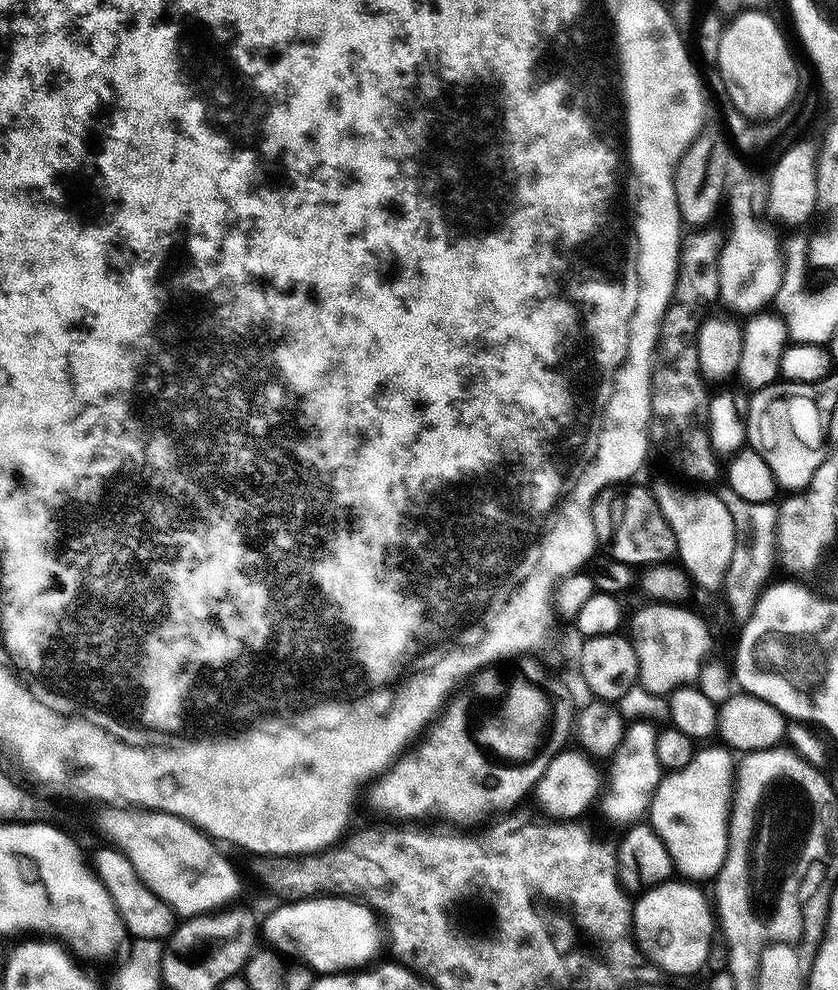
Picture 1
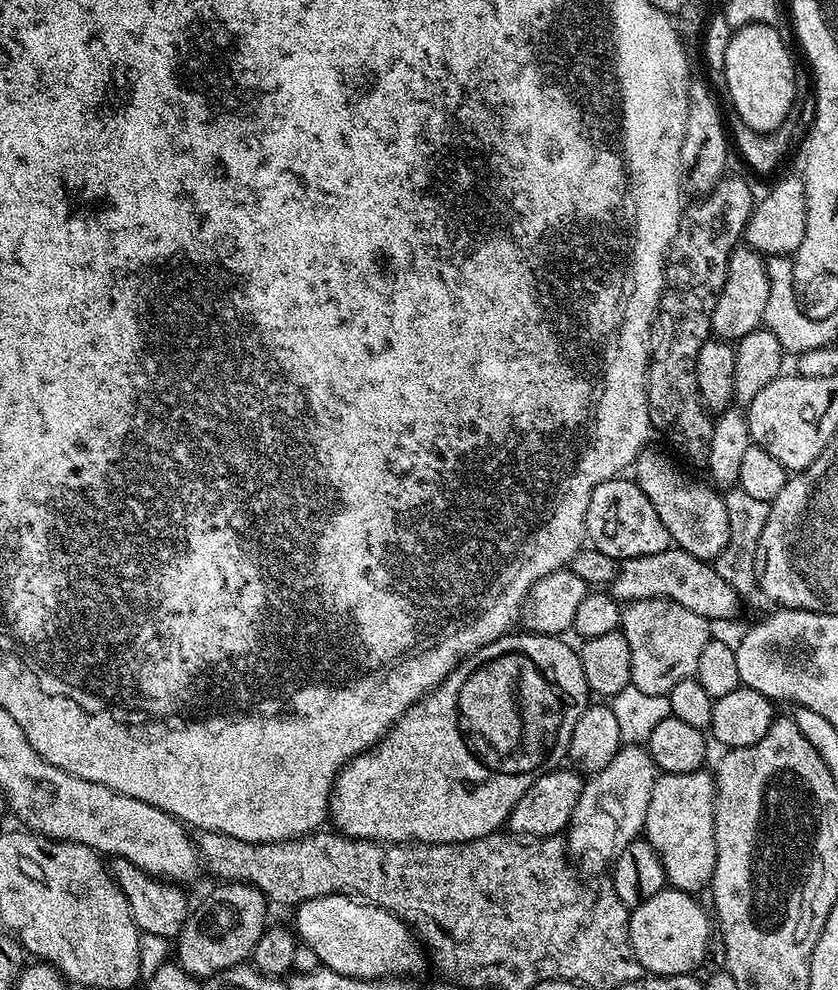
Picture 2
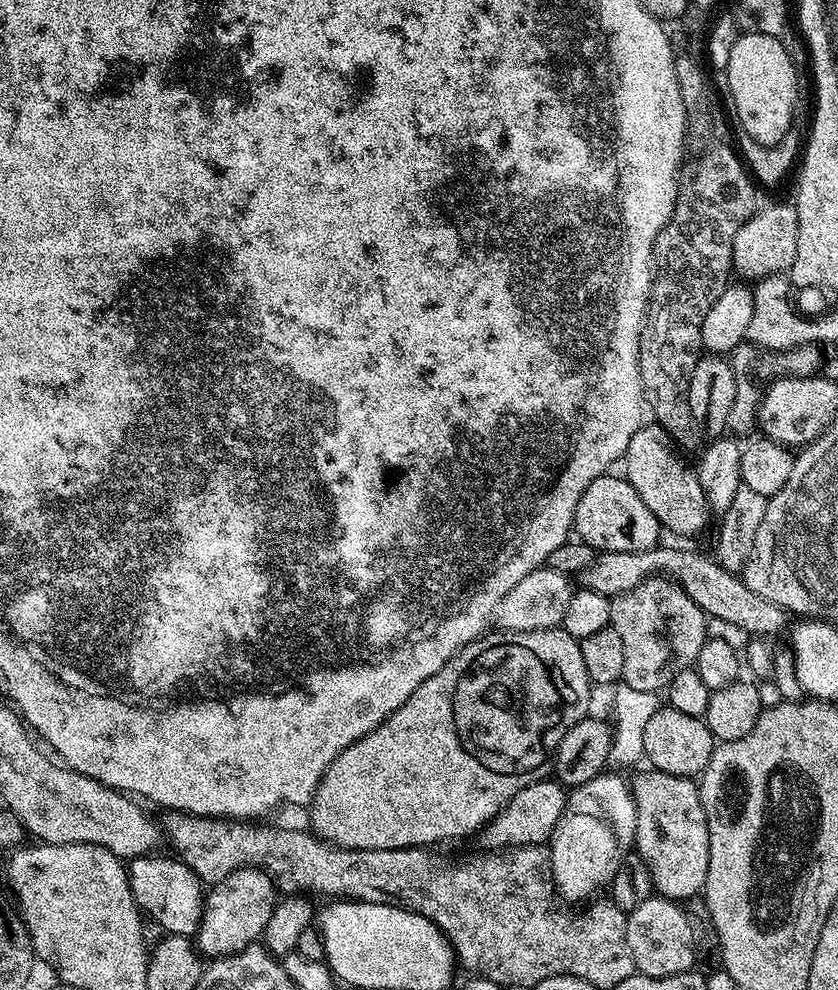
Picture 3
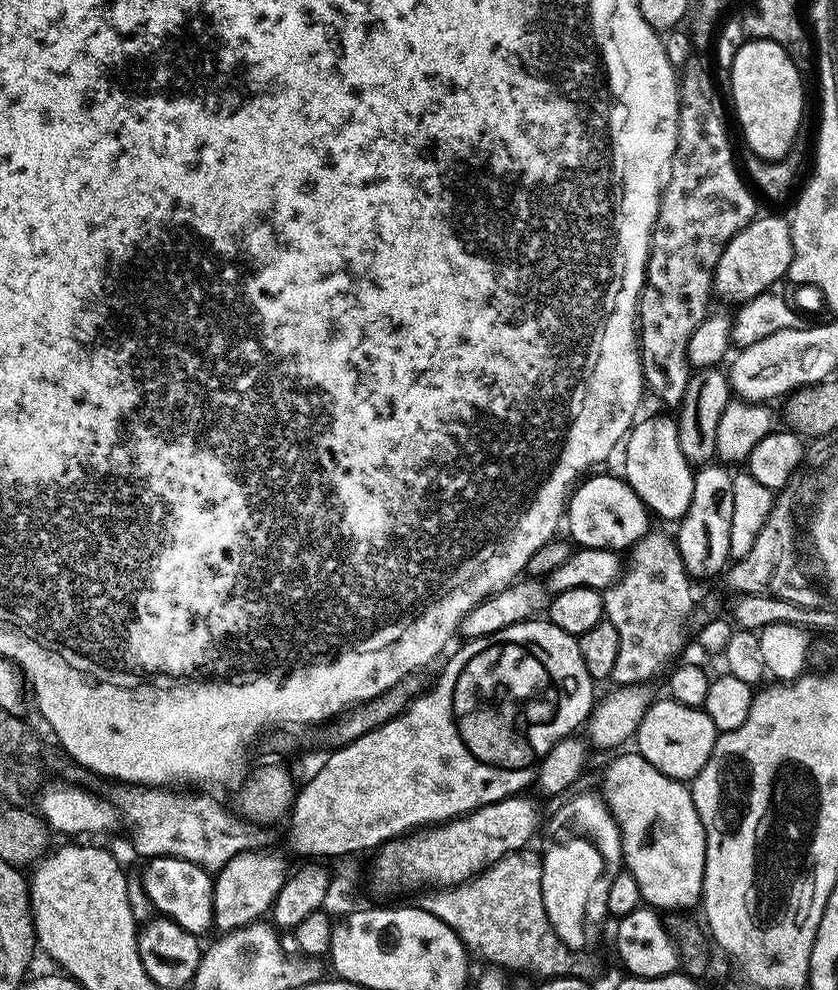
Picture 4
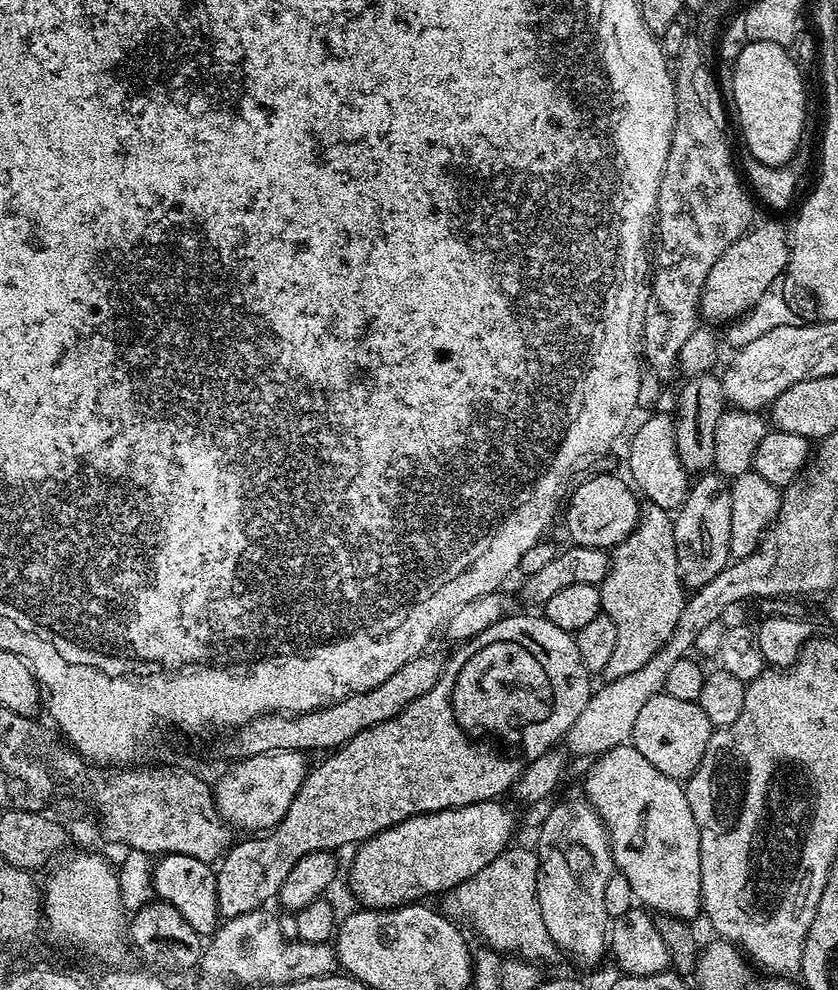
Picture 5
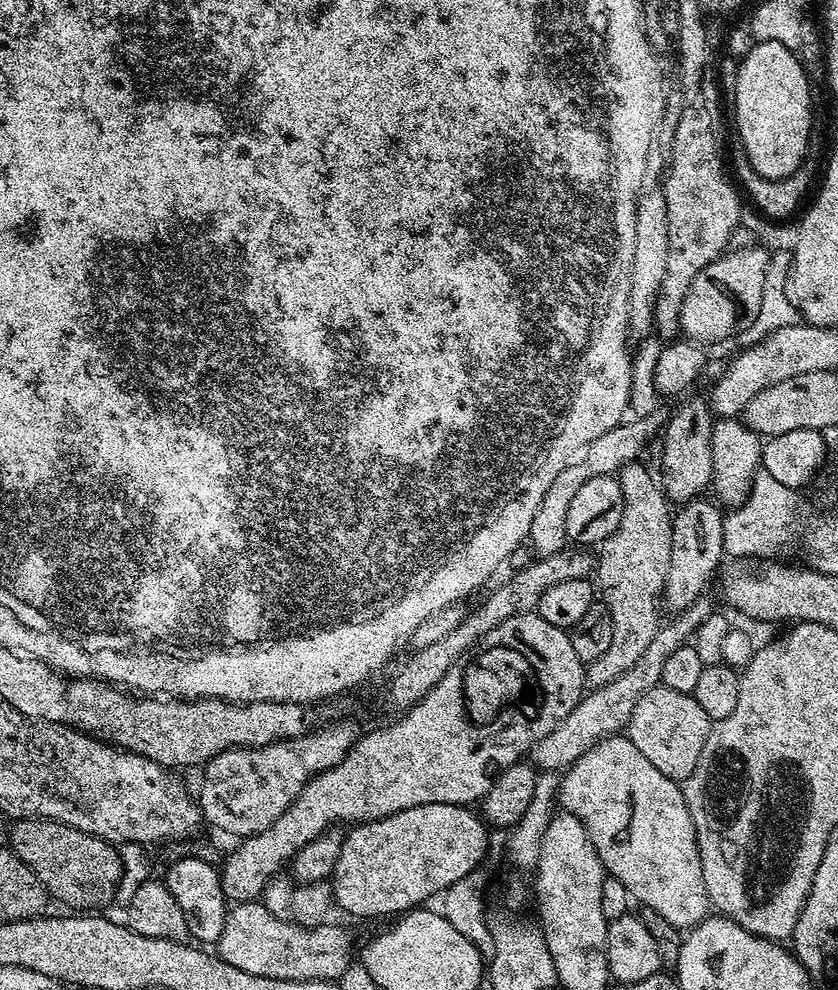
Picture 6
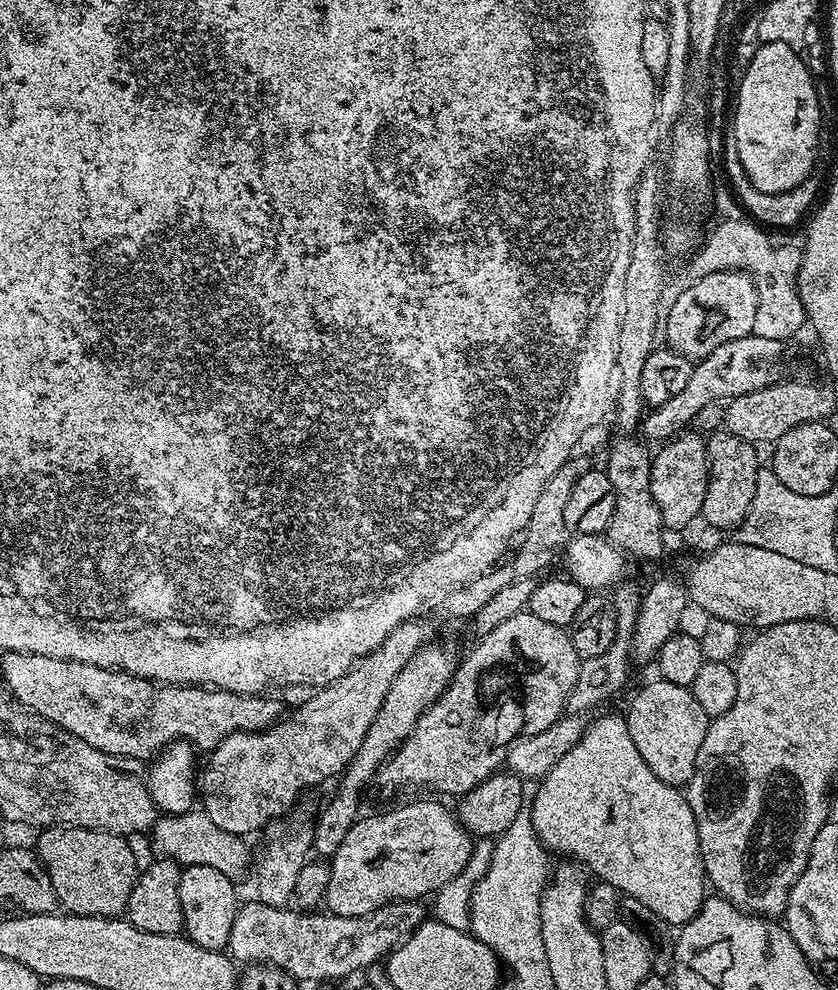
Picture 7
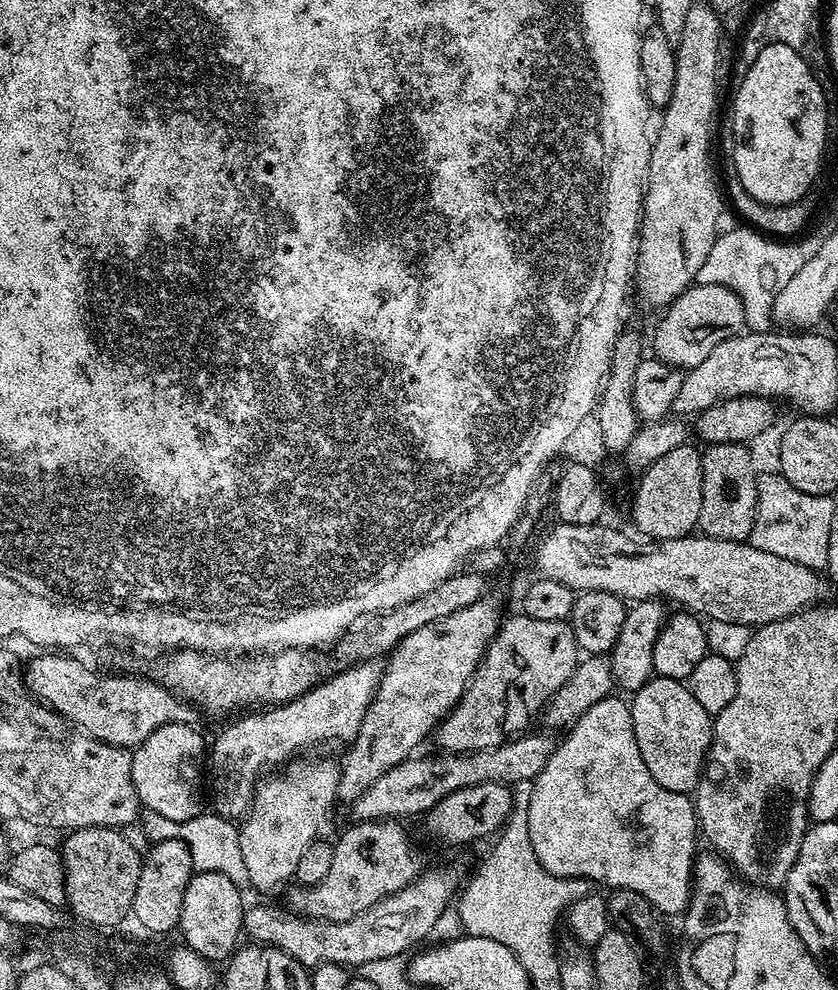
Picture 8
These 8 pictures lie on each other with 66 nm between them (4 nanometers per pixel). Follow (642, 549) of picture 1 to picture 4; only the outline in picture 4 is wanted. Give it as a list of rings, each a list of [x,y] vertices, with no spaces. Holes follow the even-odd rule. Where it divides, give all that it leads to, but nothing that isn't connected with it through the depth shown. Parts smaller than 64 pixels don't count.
[[[619,475],[591,476],[581,479],[568,497],[567,535],[581,548],[611,548],[613,552],[623,553],[650,531],[648,507]]]

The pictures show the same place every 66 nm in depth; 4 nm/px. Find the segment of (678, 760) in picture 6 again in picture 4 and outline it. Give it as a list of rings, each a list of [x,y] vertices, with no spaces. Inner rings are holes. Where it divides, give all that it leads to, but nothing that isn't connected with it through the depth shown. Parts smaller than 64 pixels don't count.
[[[671,698],[663,699],[653,699],[648,705],[634,737],[634,748],[654,770],[666,774],[666,778],[690,782],[702,766],[710,762],[710,750],[714,750],[718,733],[703,708],[691,708]]]

